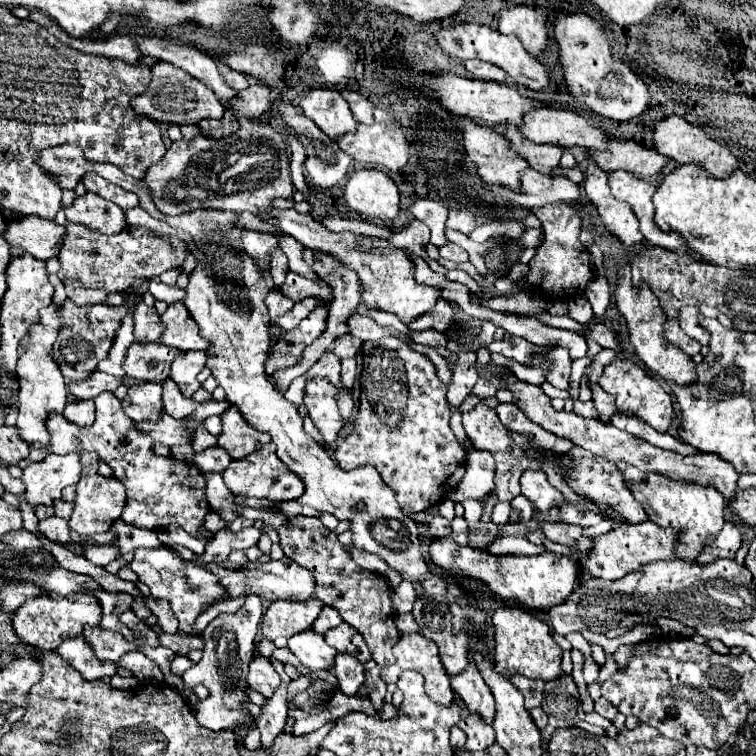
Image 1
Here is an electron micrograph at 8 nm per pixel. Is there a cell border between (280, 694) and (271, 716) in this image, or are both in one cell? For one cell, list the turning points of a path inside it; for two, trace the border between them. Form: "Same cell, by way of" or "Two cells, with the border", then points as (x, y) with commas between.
Same cell, by way of (274, 706)

